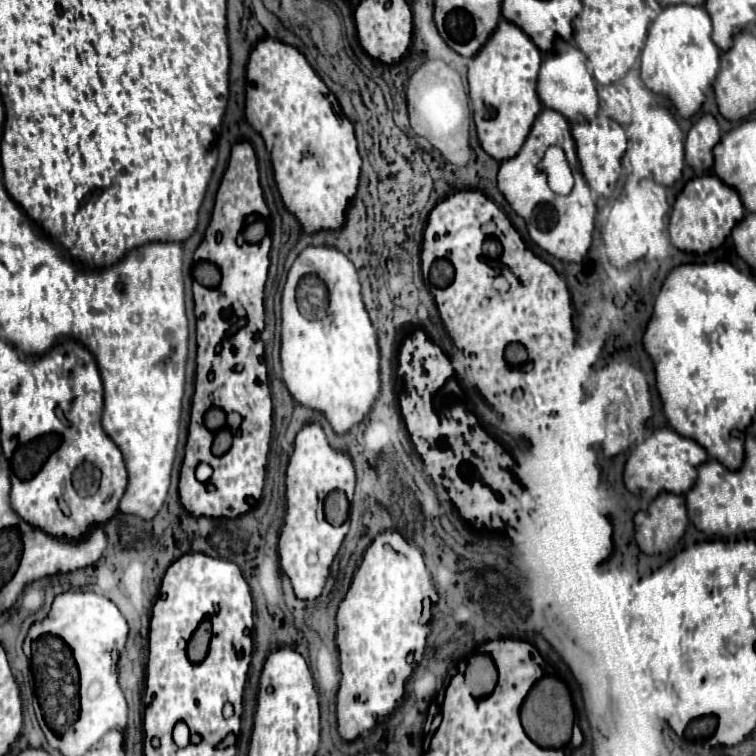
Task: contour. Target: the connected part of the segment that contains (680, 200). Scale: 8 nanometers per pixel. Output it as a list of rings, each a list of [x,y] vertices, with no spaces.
[[[703,174],[699,178],[689,180],[673,204],[671,222],[669,222],[671,242],[683,252],[705,254],[713,248],[719,248],[725,242],[725,238],[731,234],[735,222],[739,222],[739,218],[743,218],[743,214],[745,214],[745,210],[743,210],[737,190],[727,186],[715,174]]]

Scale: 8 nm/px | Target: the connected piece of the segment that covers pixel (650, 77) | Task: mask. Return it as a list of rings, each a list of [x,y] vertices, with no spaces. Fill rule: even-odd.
[[[675,4],[649,26],[641,54],[641,80],[655,94],[667,96],[683,118],[691,118],[703,104],[705,92],[719,70],[719,50],[711,40],[711,18],[703,6]]]

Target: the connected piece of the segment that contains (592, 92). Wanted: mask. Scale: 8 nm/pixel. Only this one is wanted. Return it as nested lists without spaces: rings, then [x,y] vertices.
[[[563,38],[555,40],[553,52],[549,56],[545,56],[545,60],[541,64],[539,78],[537,78],[537,94],[545,108],[559,110],[559,114],[563,114],[571,124],[593,118],[599,110],[595,80],[585,66],[583,52]]]

